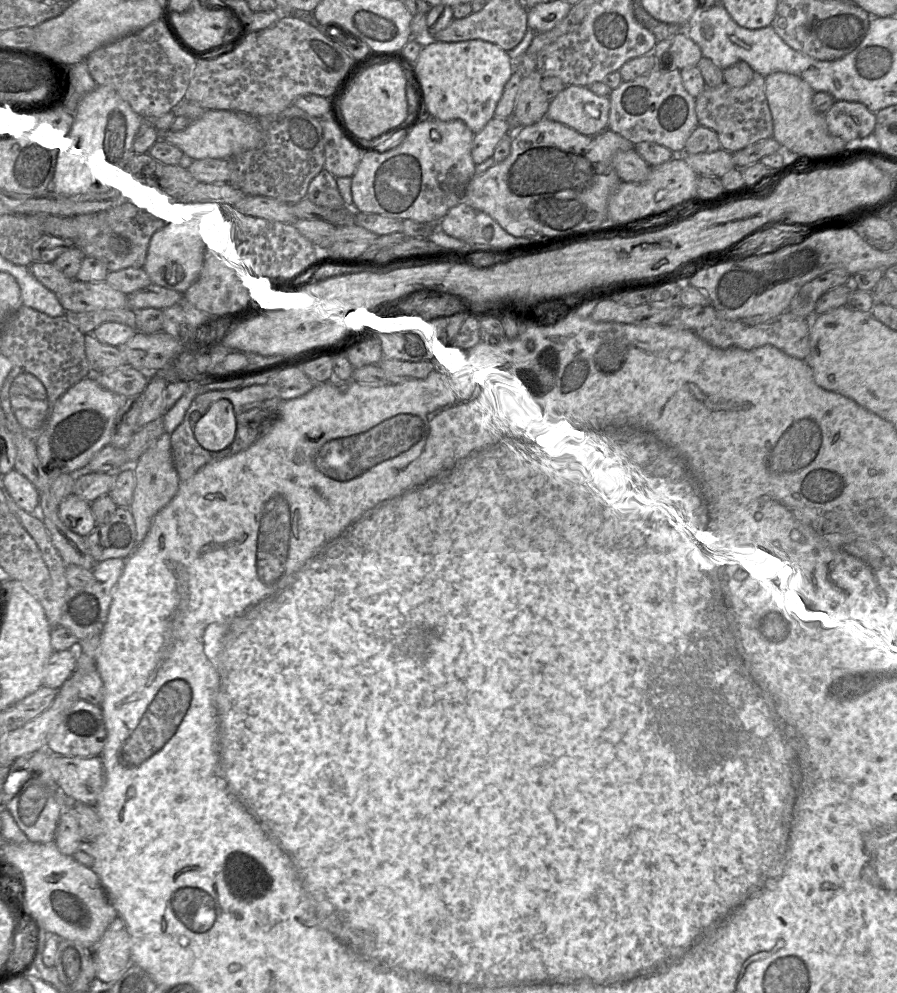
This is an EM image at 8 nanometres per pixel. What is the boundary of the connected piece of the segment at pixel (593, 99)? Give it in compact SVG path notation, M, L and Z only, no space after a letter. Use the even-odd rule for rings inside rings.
M567 85L549 103L546 117L582 135L595 135L608 128L609 97L599 97L589 87Z

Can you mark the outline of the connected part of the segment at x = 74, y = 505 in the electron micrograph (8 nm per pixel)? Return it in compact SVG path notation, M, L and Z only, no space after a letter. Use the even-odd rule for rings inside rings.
M73 493L58 505L59 518L71 531L86 537L97 526L90 504Z

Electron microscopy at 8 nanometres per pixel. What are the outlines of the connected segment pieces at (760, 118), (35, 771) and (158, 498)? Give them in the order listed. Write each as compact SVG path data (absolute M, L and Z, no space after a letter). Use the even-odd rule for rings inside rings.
M754 72L753 79L743 87L722 83L706 87L695 99L695 112L700 126L714 130L721 148L730 153L765 138L773 137L773 119L765 94L766 77Z
M39 750L17 758L4 784L3 807L11 813L28 840L34 843L54 842L62 813L62 795L66 795L52 775L52 755L56 754Z
M164 432L133 465L136 486L129 506L136 527L136 541L139 545L146 537L154 516L176 495L180 479L173 462L171 433Z

